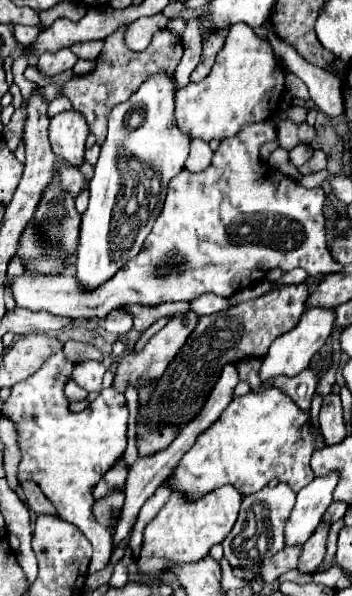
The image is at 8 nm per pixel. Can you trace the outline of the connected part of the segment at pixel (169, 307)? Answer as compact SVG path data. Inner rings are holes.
M174 302L174 304L160 304L160 306L120 306L118 310L128 312L134 318L134 328L144 332L158 318L164 318L164 316L176 314L176 312L188 312L190 304Z

